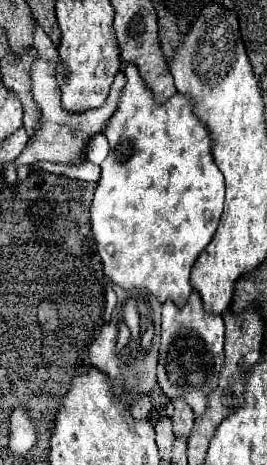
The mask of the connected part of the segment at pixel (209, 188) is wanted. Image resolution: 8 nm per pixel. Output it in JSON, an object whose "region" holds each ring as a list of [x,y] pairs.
{"region":[[[125,66],[127,84],[115,114],[111,116],[105,136],[109,138],[109,156],[101,164],[101,178],[91,202],[91,230],[103,262],[103,272],[123,290],[143,288],[159,302],[171,300],[185,306],[191,296],[189,272],[197,256],[209,244],[223,212],[225,182],[211,158],[211,136],[195,118],[191,100],[181,94],[171,96],[165,104],[155,104],[137,66]]]}

